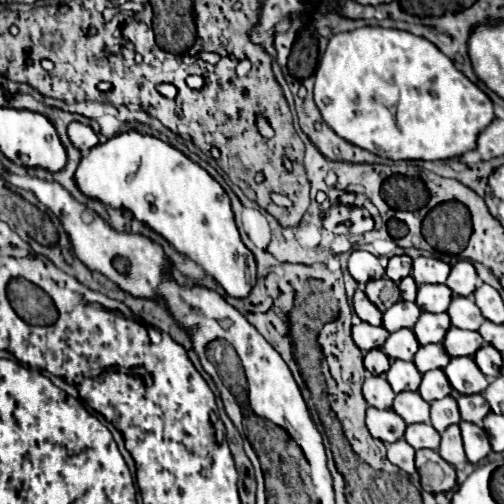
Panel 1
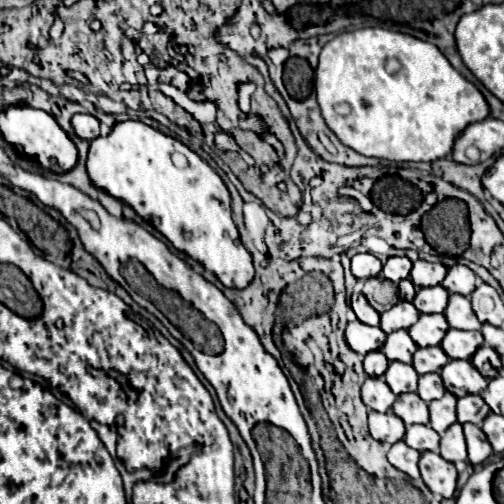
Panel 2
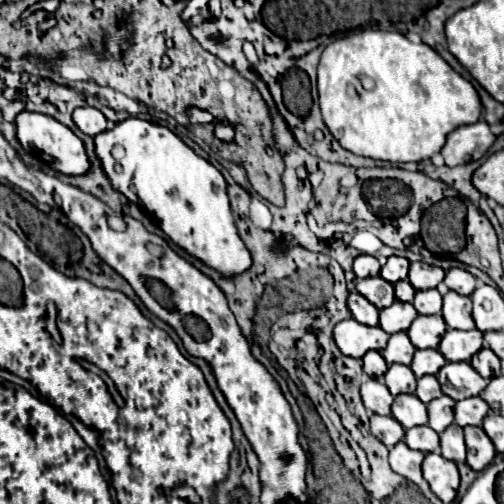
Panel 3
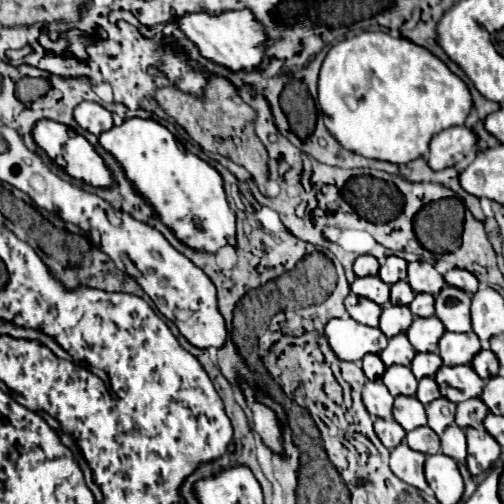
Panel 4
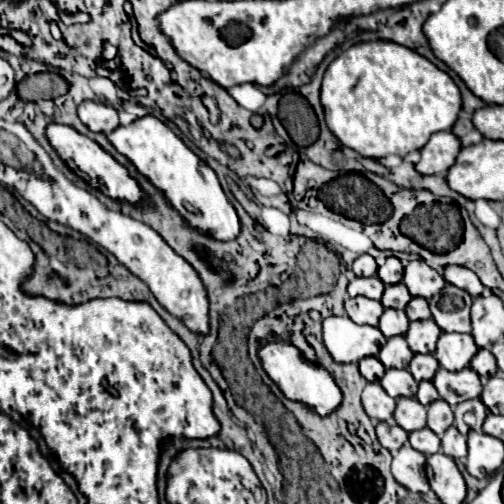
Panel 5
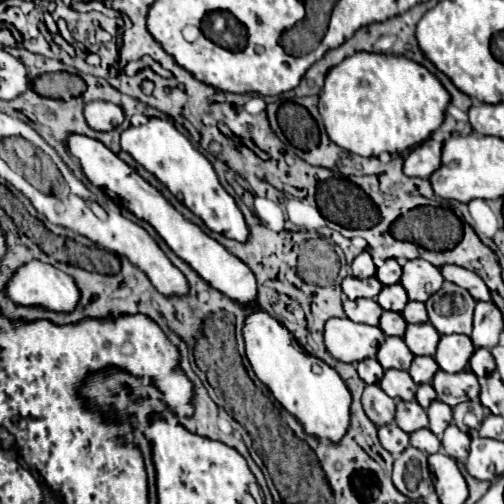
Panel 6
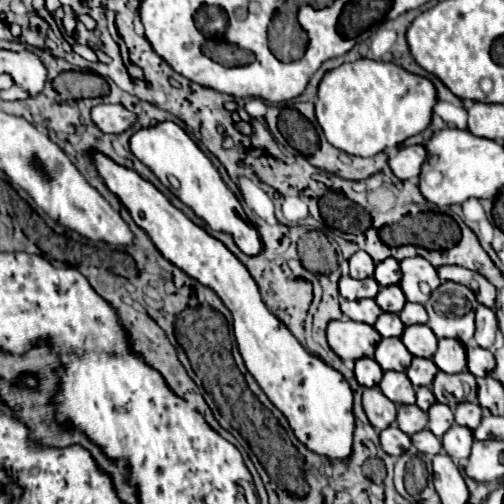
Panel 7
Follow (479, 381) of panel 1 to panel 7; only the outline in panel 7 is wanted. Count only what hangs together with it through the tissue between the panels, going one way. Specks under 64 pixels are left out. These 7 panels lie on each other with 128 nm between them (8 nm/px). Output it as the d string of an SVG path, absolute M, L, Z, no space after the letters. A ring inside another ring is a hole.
M468 370L452 376L438 372L432 382L432 392L438 402L448 404L454 410L460 402L476 402L476 380Z

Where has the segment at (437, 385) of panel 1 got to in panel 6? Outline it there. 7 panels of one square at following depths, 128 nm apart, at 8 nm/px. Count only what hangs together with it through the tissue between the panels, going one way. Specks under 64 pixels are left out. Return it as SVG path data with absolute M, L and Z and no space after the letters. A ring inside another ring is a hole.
M420 384L418 386L418 392L416 392L416 402L422 406L422 408L428 408L430 402L436 398L436 392L430 384Z

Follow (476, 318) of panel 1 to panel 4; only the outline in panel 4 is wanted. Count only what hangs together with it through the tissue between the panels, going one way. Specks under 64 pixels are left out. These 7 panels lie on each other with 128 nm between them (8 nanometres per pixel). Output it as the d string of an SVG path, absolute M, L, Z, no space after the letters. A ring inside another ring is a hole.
M444 286L436 294L436 316L448 332L470 332L470 296L454 286Z

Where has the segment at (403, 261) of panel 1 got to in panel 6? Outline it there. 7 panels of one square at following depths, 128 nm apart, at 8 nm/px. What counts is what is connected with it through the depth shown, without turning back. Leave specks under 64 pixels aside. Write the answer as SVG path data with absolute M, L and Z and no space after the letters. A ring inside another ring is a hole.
M394 258L384 260L384 264L378 266L378 270L376 270L376 278L378 278L384 286L390 286L390 284L400 282L400 274L402 274L402 268L400 268L400 264L398 264Z

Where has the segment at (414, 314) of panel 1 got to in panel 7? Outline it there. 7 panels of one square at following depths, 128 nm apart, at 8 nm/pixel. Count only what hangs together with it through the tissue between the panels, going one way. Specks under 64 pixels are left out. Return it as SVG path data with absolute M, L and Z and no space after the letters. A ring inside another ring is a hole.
M384 312L378 316L374 328L380 332L382 338L392 338L392 336L402 336L404 332L404 324L402 320L398 318L398 314L390 314L390 312Z

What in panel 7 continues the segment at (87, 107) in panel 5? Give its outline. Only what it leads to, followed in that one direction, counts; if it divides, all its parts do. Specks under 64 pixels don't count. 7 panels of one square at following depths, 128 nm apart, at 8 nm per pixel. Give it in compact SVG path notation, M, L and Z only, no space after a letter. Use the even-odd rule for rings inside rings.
M98 104L92 108L92 120L106 134L122 134L134 126L136 114L120 104Z

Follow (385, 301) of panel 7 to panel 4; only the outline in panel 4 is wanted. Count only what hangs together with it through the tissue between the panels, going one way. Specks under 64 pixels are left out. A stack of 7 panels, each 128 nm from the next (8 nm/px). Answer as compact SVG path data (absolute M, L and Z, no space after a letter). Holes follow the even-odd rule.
M396 282L390 286L390 302L408 306L414 300L414 290L406 282Z

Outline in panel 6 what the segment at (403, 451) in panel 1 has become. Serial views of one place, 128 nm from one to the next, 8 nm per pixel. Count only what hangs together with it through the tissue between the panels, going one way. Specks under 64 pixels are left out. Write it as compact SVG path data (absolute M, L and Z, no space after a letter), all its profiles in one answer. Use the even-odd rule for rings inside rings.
M408 446L394 462L392 482L404 496L412 500L426 498L428 494L432 494L434 486L432 486L432 474L428 468L428 454Z

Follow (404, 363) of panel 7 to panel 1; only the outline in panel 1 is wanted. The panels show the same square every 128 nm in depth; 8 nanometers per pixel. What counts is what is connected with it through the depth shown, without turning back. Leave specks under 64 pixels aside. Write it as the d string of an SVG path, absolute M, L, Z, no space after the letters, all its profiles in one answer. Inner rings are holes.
M402 328L388 336L388 340L382 346L382 352L390 360L412 360L414 354L418 352L418 348L420 348L420 344L418 344L414 332L408 328Z

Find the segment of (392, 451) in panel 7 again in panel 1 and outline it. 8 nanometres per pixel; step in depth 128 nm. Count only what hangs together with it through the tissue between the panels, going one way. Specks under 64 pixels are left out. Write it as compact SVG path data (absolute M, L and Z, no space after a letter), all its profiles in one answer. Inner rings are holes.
M372 406L366 412L366 426L374 438L378 438L386 444L392 444L392 442L404 438L404 430L406 430L404 420L400 420L400 416L396 416L396 412L392 412L392 410L380 412L378 408L372 408Z

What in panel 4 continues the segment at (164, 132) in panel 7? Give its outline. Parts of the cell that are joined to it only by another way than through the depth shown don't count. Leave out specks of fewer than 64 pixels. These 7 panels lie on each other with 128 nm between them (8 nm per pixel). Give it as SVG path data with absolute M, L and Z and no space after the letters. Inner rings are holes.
M130 118L122 126L114 126L108 132L100 134L100 144L122 164L128 180L144 192L144 198L156 208L160 220L188 246L216 252L220 246L226 244L236 244L236 216L230 210L222 186L222 176L204 160L188 152L162 124L154 120L144 120L144 118ZM196 224L202 224L202 232L196 230Z

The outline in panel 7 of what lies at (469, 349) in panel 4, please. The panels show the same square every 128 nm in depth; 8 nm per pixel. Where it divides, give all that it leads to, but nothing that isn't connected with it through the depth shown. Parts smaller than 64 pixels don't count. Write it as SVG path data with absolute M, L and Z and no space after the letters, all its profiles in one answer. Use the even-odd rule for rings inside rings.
M438 340L438 350L432 356L434 364L446 374L458 374L466 368L466 348L458 340Z

